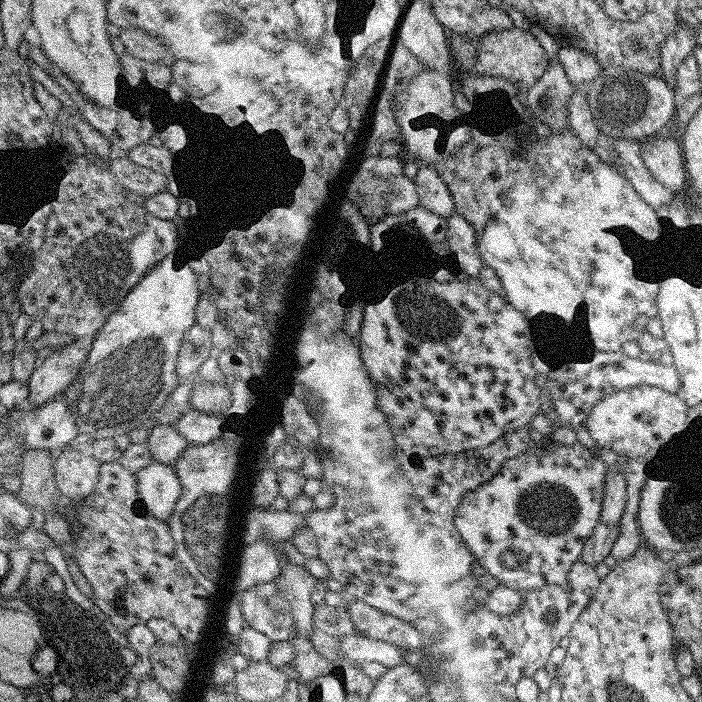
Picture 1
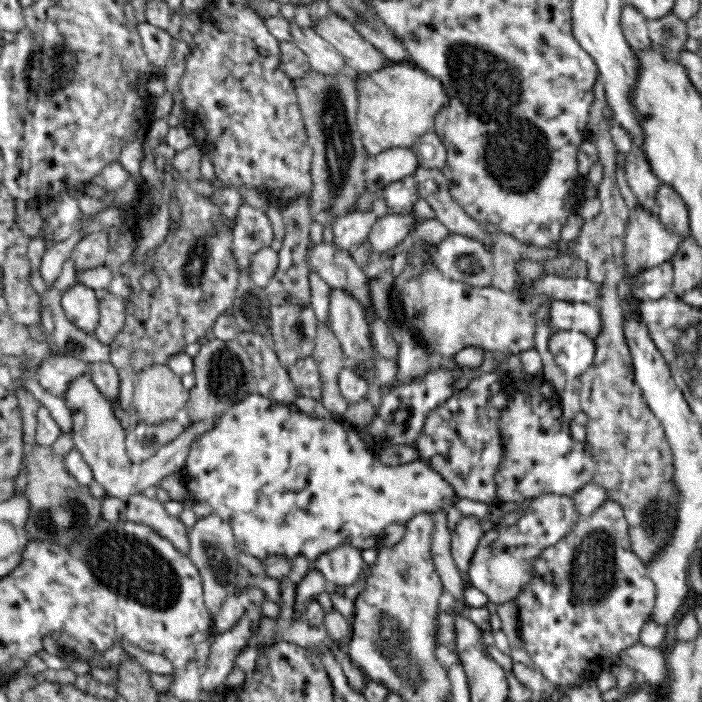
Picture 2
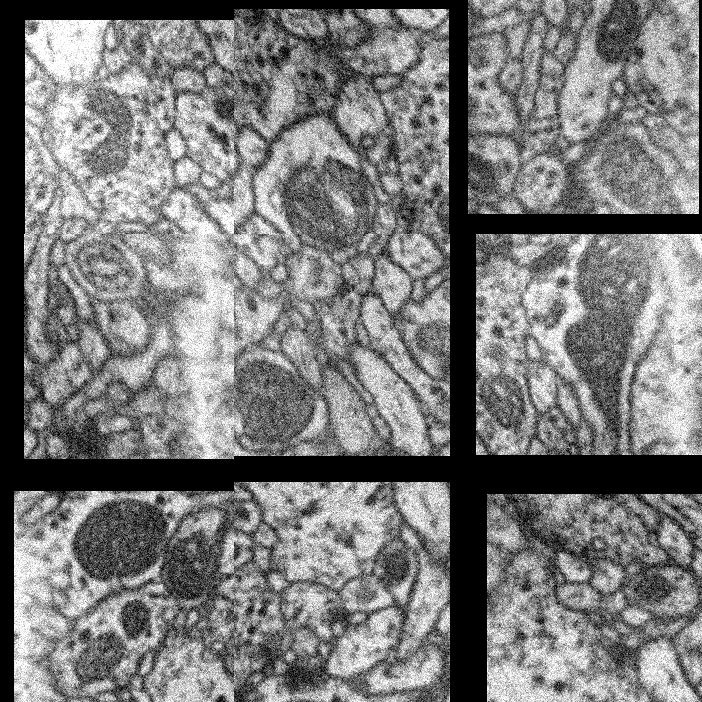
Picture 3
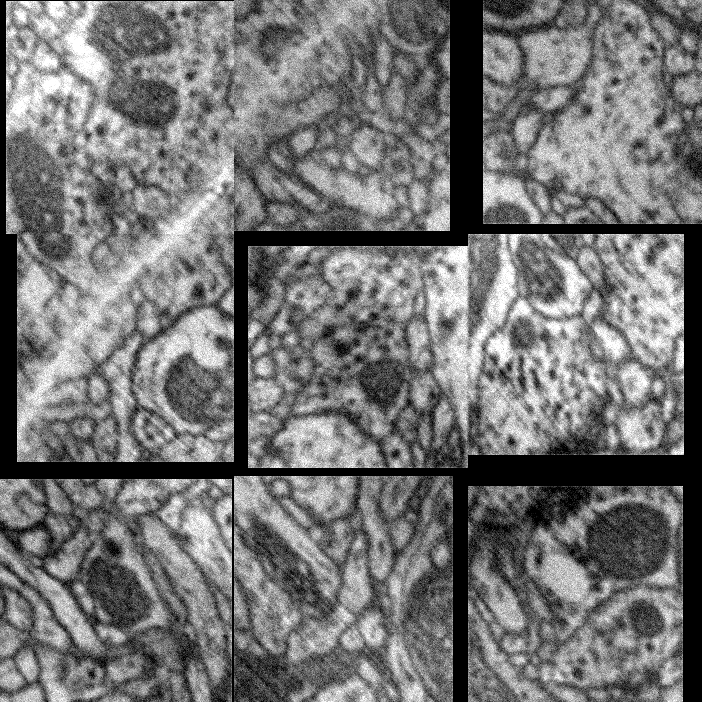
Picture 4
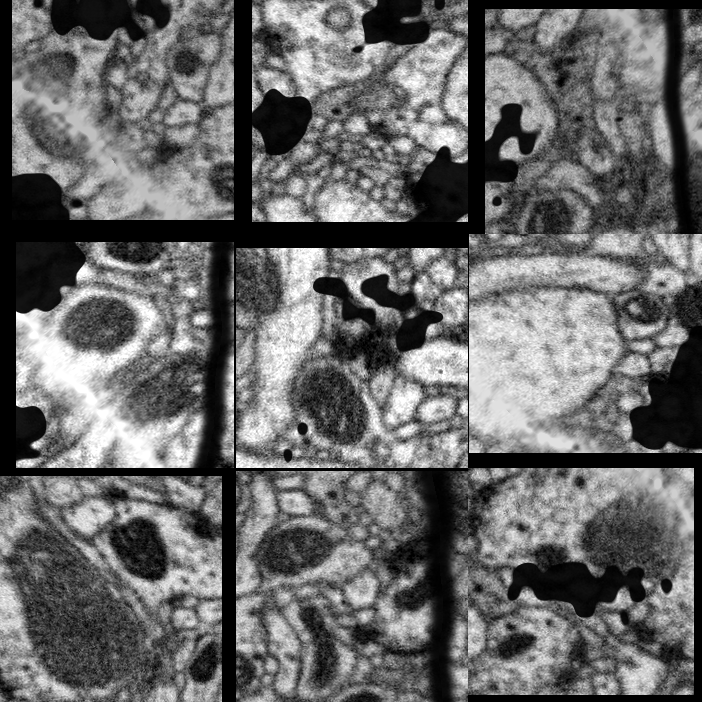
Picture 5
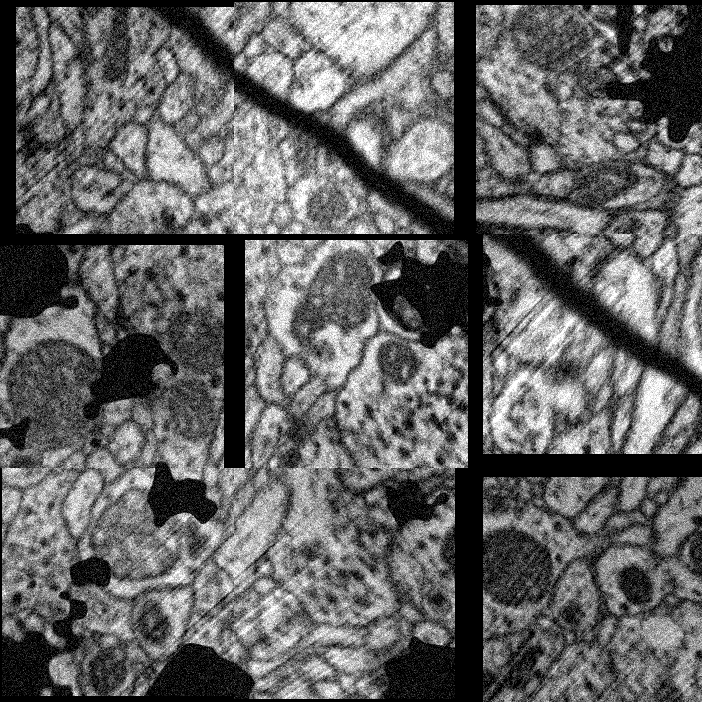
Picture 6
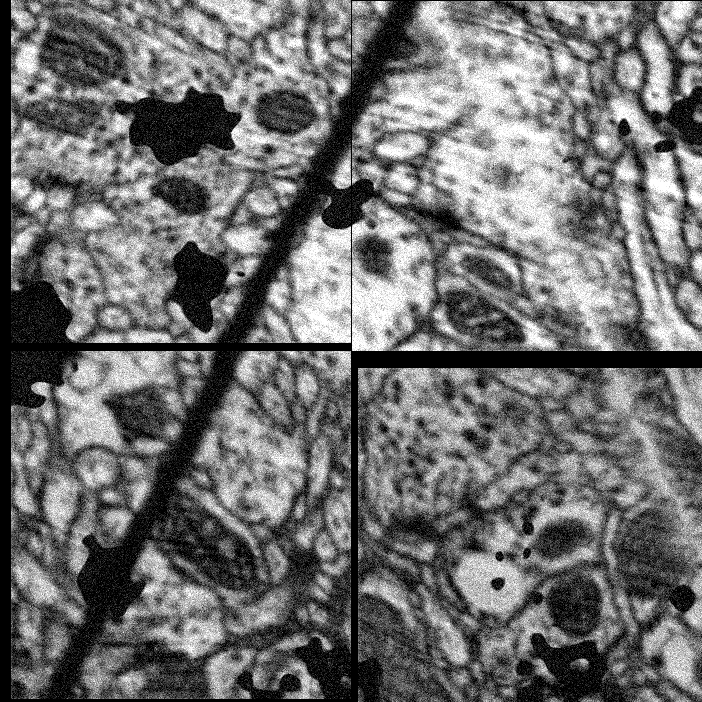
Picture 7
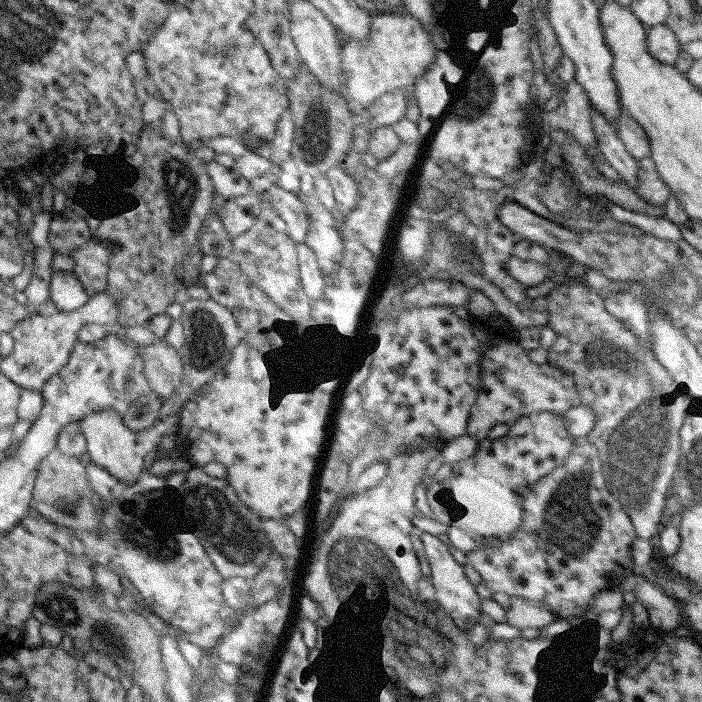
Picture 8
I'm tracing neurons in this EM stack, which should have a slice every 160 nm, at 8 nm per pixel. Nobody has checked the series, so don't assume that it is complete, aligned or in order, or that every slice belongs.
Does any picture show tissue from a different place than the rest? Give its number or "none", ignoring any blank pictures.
5

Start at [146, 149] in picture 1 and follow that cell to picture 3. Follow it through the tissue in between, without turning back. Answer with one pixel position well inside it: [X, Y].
[184, 209]

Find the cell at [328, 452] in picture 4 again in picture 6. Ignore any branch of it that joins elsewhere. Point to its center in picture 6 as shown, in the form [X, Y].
[128, 442]

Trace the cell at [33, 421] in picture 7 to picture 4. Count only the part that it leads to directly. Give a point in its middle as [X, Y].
[105, 439]

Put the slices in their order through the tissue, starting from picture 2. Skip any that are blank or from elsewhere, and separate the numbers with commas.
2, 8, 7, 4, 3, 6, 1

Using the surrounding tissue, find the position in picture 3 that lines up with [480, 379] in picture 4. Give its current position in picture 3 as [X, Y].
[630, 414]

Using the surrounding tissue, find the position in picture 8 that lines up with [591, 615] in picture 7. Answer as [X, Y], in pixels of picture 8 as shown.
[585, 543]

